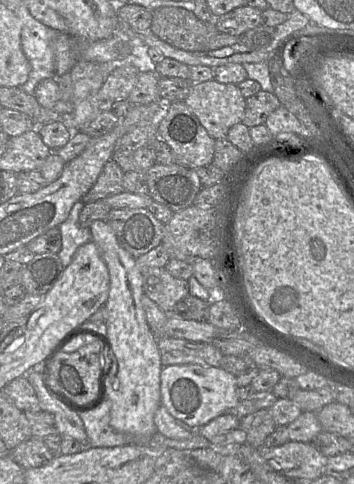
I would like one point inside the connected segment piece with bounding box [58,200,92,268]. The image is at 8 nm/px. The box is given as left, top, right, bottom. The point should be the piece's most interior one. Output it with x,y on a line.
73,236

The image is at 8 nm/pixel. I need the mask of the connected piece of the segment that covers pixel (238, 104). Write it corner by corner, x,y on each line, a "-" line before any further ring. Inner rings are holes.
214,79
191,85
184,103
214,139
225,139
230,128
242,122
246,99
237,85

